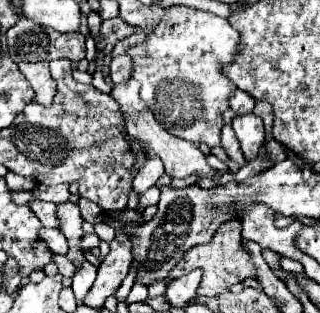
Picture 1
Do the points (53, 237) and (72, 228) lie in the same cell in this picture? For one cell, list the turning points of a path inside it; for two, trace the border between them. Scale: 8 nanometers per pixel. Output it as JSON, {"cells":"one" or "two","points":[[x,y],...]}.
{"cells":"two","points":[[60,228],[60,231],[62,231],[64,237],[66,237],[68,242],[69,251],[67,254]]}

